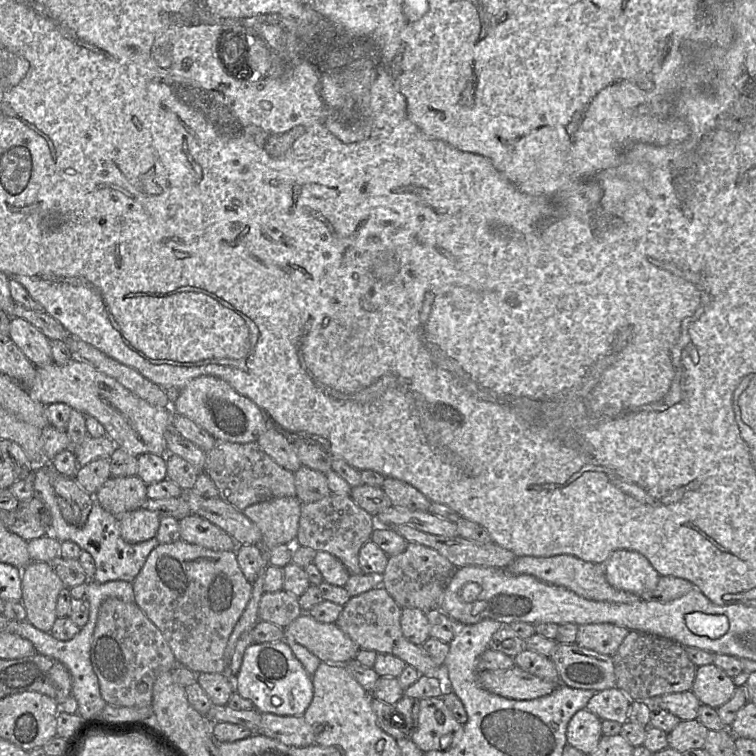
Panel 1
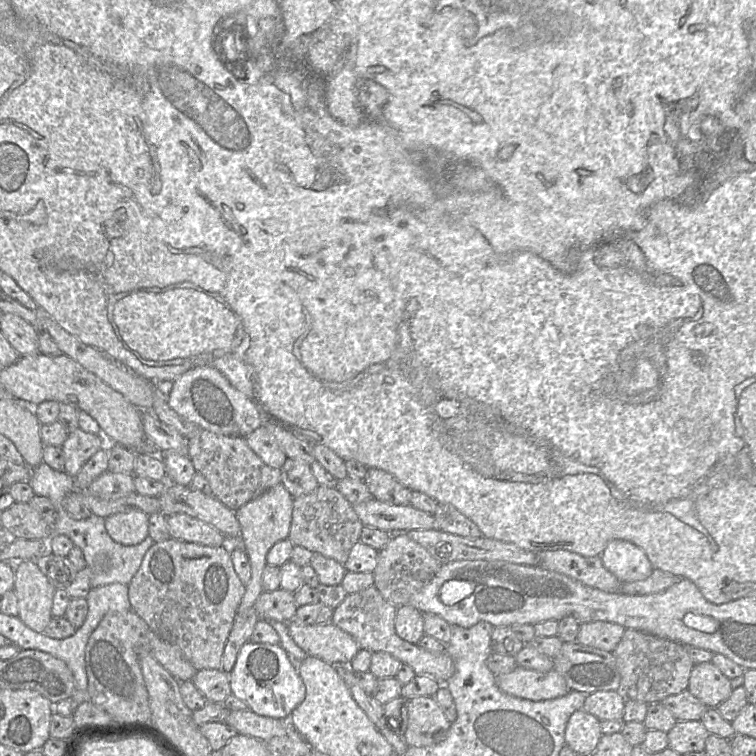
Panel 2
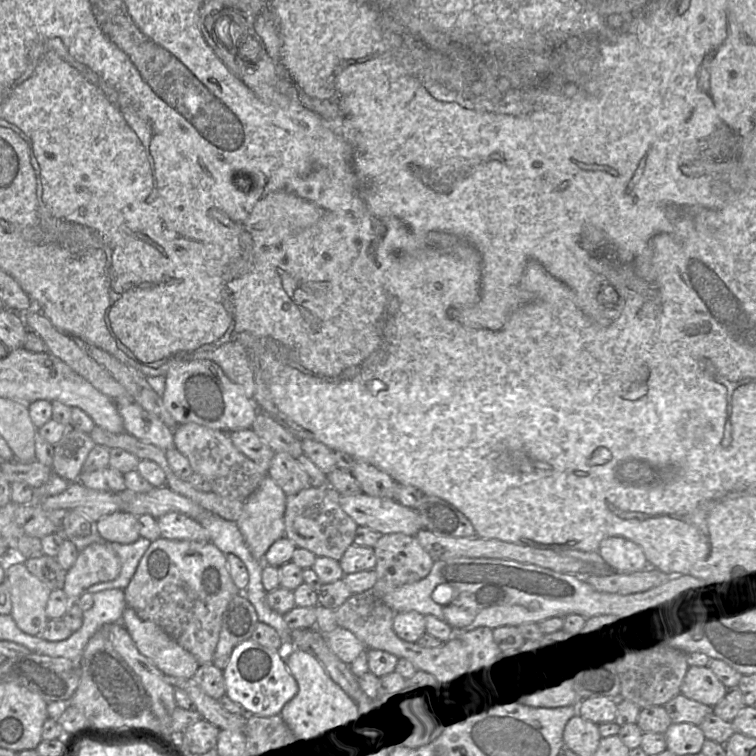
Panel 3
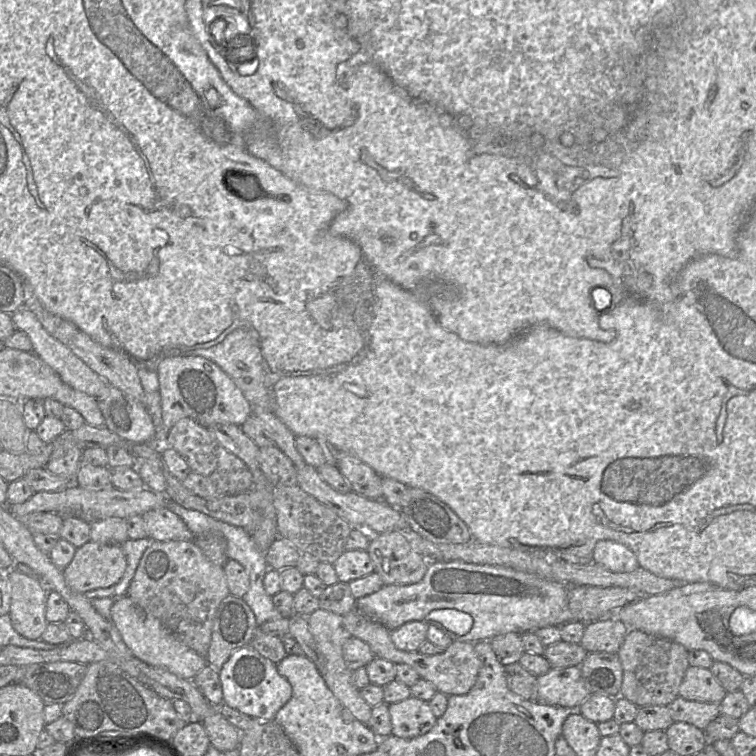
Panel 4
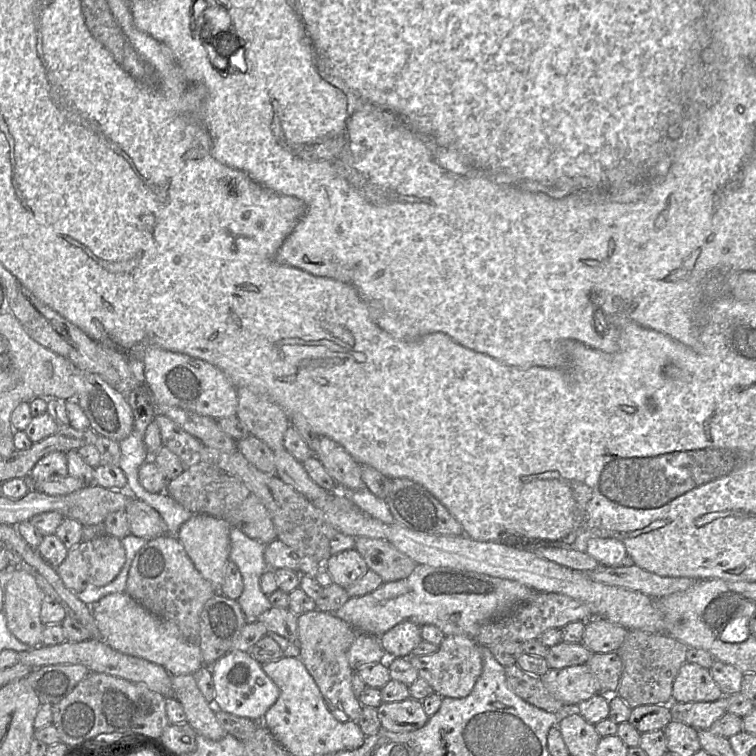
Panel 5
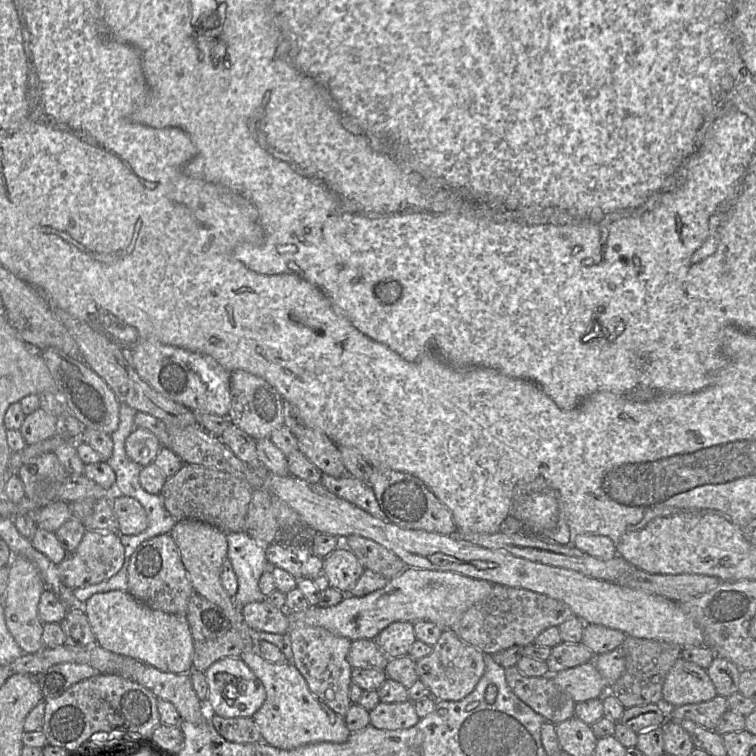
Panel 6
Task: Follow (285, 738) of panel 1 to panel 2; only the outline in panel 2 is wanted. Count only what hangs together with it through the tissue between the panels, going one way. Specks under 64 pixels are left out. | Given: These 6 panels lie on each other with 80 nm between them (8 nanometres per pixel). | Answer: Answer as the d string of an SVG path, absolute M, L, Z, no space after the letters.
M249 709L230 711L226 725L233 728L238 734L262 741L286 734L286 721L259 716Z

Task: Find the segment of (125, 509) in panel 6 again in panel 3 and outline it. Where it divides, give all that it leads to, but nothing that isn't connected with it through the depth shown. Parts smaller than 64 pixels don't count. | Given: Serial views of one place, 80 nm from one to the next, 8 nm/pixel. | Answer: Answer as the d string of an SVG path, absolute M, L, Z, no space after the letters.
M169 512L156 519L160 538L177 541L209 542L207 530L195 519L182 513Z

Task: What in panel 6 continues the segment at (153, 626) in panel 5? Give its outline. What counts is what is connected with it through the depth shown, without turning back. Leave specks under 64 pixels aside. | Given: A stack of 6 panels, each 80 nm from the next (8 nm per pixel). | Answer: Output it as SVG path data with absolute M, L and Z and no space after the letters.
M114 590L96 593L82 606L96 638L104 649L128 656L160 671L190 674L194 640L186 616L153 609L128 591Z

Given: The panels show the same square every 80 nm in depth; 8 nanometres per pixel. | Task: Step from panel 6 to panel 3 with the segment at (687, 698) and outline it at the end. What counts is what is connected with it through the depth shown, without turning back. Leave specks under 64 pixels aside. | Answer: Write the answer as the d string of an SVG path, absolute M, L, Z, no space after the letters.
M689 666L681 685L681 694L714 707L729 689L708 666Z

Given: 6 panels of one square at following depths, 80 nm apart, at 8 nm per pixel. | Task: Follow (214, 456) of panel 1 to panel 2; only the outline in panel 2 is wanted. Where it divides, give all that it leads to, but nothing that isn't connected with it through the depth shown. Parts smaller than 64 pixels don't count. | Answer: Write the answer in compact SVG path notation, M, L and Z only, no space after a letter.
M202 429L194 437L188 438L187 443L188 457L196 473L208 480L214 497L233 511L281 483L280 469L266 465L248 446L245 438Z

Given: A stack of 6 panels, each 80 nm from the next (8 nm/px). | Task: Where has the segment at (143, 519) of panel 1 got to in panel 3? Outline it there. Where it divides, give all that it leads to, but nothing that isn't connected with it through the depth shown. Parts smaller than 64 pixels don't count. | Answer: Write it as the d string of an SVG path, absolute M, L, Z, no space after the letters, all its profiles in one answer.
M118 511L96 521L100 536L112 543L131 544L140 538L138 516Z

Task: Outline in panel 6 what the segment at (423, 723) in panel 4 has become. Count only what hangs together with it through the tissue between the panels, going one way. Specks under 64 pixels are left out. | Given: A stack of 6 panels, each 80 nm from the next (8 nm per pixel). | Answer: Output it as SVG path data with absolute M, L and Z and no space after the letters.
M410 700L401 703L384 703L380 701L369 712L370 725L378 729L408 729L416 725L420 720L415 711L414 702Z

